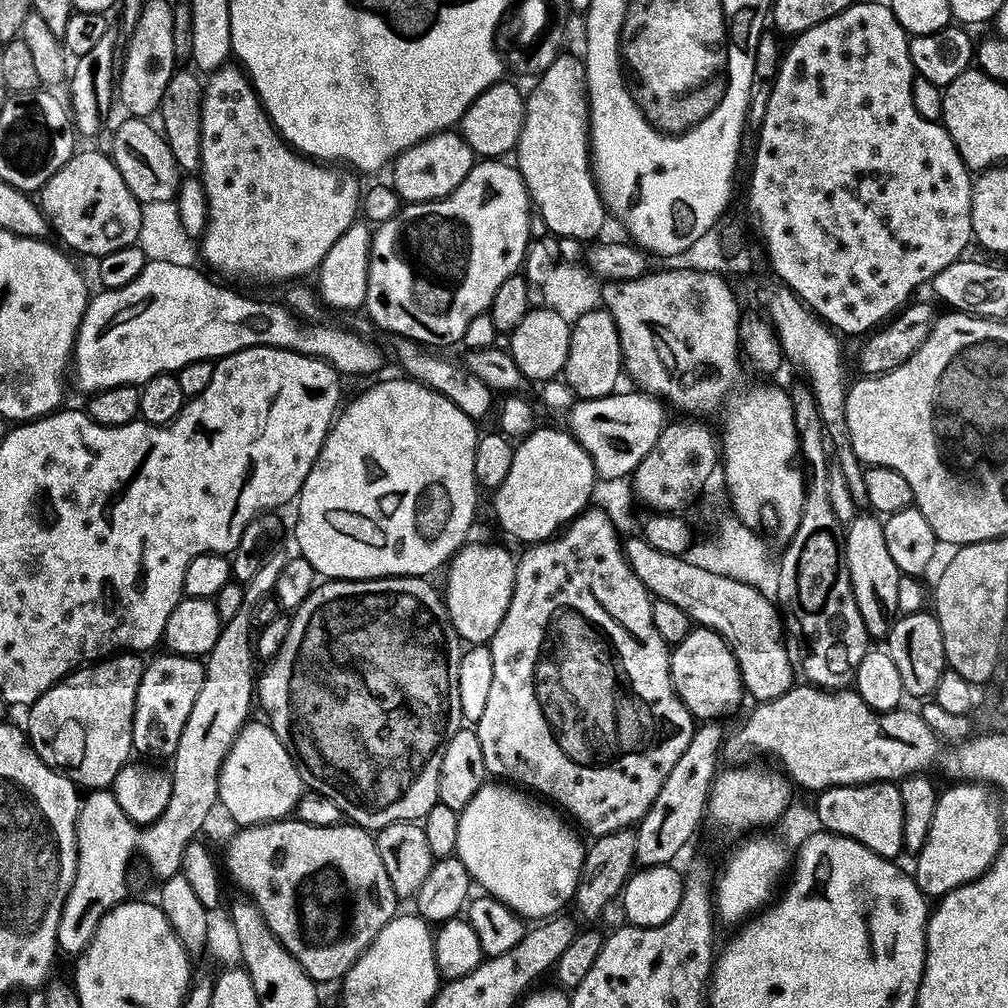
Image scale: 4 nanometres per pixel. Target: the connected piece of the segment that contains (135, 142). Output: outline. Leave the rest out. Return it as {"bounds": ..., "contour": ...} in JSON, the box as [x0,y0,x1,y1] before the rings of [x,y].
{"bounds":[110,117,182,205],"contour":[[[129,117],[122,123],[112,142],[110,156],[114,161],[126,186],[141,205],[168,203],[177,199],[182,181],[182,172],[176,165],[174,154],[166,138],[159,129],[152,128],[149,121]]]}

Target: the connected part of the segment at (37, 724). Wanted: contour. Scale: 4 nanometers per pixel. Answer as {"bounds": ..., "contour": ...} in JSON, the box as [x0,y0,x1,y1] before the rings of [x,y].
{"bounds":[26,654,146,790],"contour":[[[117,654],[99,664],[91,666],[85,666],[78,672],[72,673],[66,679],[60,681],[59,684],[55,684],[50,691],[46,694],[42,694],[42,698],[38,698],[36,704],[31,705],[27,709],[28,712],[28,724],[26,723],[26,735],[32,742],[32,749],[37,752],[42,758],[42,762],[46,762],[46,766],[50,766],[55,772],[61,772],[64,776],[67,776],[69,780],[74,781],[77,788],[81,790],[108,790],[113,787],[118,778],[118,774],[124,769],[126,763],[126,757],[124,757],[124,751],[130,748],[132,743],[132,731],[134,730],[134,718],[135,718],[135,702],[138,701],[139,686],[142,685],[144,671],[146,669],[145,661],[139,655],[136,654]]]}

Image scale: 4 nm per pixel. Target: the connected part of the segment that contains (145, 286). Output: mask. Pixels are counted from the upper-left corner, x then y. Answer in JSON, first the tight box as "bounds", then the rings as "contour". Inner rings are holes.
{"bounds":[74,262,384,394],"contour":[[[148,262],[138,278],[128,286],[104,290],[100,292],[101,296],[91,297],[80,333],[76,335],[74,353],[74,376],[76,372],[76,384],[82,391],[95,394],[115,388],[140,388],[160,376],[179,374],[194,362],[219,362],[251,348],[277,348],[318,358],[344,378],[381,375],[379,372],[384,368],[384,352],[366,337],[356,332],[346,332],[342,328],[315,328],[315,323],[297,318],[282,304],[263,304],[260,300],[251,300],[232,288],[223,288],[207,280],[198,269],[196,266],[187,268],[172,266],[167,262]]]}

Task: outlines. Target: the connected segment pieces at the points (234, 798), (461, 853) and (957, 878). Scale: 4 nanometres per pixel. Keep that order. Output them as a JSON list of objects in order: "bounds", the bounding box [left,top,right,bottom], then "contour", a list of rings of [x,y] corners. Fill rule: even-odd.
[{"bounds":[219,722,305,827],"contour":[[[250,722],[236,739],[222,774],[219,776],[219,796],[222,808],[239,827],[275,823],[291,817],[305,795],[304,780],[292,755],[274,734],[271,725]]]},{"bounds":[456,782,586,922],"contour":[[[504,782],[485,783],[484,788],[470,802],[470,806],[466,806],[466,810],[460,813],[456,856],[466,866],[473,881],[479,887],[480,884],[484,887],[481,889],[487,895],[510,906],[510,910],[524,917],[525,921],[547,922],[561,915],[567,909],[564,907],[567,904],[569,907],[575,901],[576,891],[579,890],[580,880],[584,876],[586,844],[584,848],[580,841],[581,833],[576,833],[571,828],[573,825],[555,807],[531,798],[536,799],[527,791]]]},{"bounds":[915,782,1004,899],"contour":[[[962,782],[941,795],[930,838],[915,861],[916,885],[928,899],[943,899],[962,885],[984,876],[1004,847],[1000,816],[989,792],[985,785]]]}]

